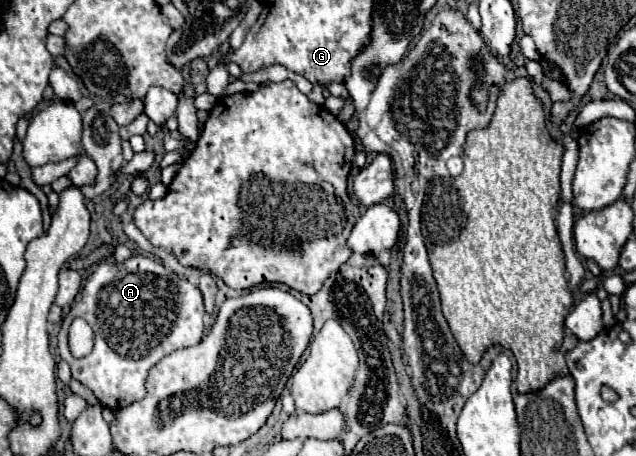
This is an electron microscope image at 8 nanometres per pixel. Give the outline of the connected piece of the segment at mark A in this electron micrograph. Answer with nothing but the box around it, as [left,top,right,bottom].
[58,255,204,411]

